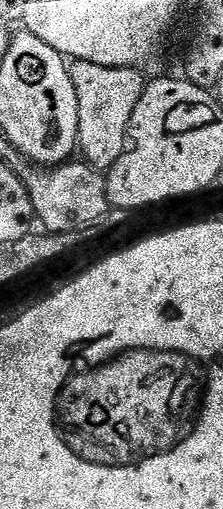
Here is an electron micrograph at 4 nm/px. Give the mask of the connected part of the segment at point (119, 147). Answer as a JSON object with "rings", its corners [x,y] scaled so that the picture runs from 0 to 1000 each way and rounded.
{"rings":[[[327,120],[314,136],[350,189],[354,301],[426,334],[480,338],[583,285],[574,250],[592,246],[619,196],[637,196],[655,153],[610,134],[475,134],[399,122]]]}

